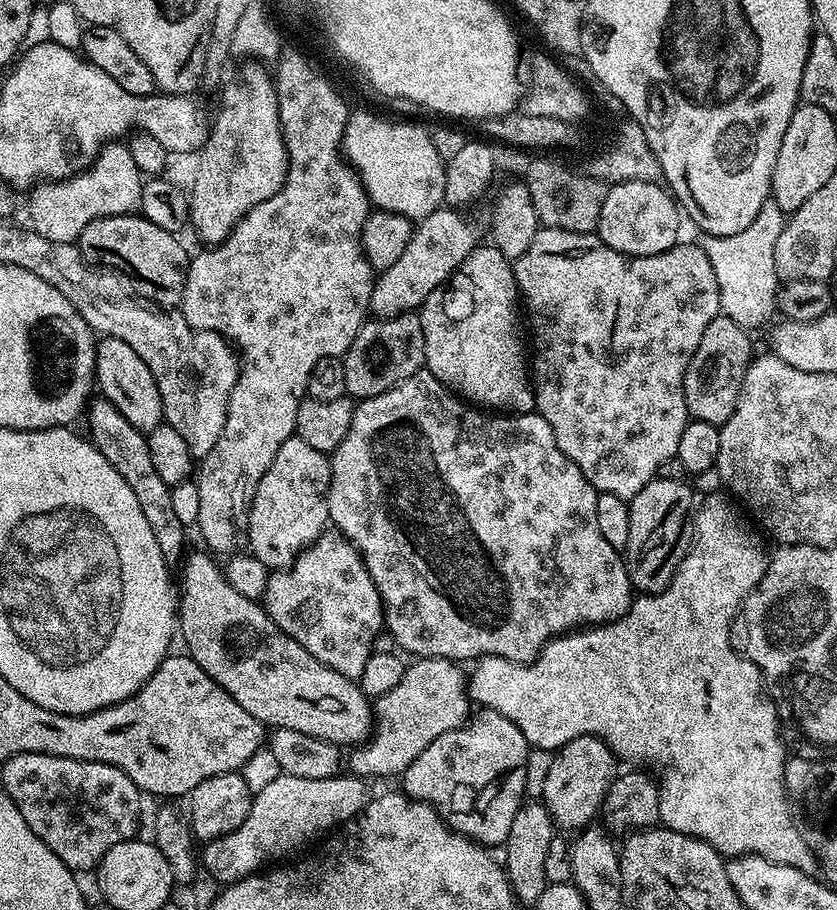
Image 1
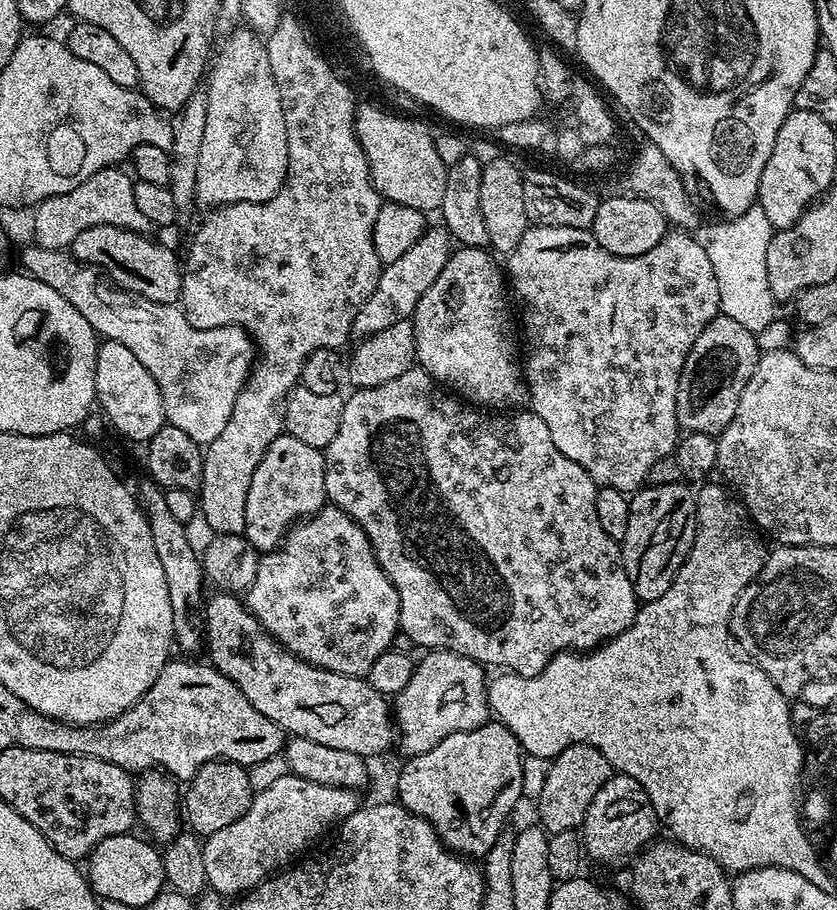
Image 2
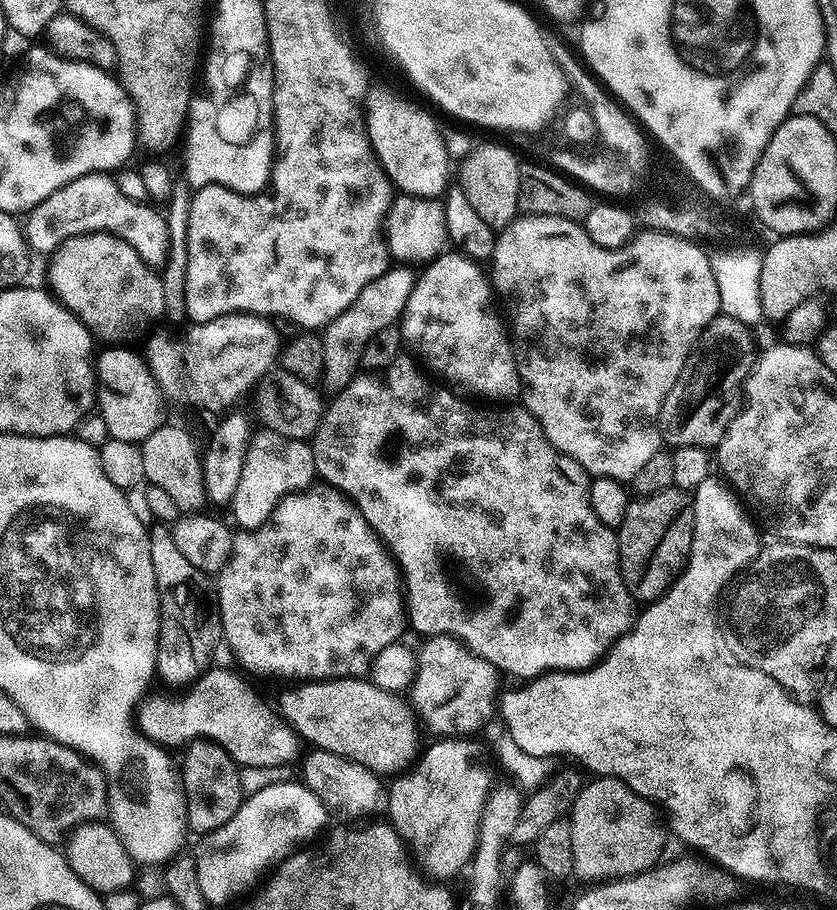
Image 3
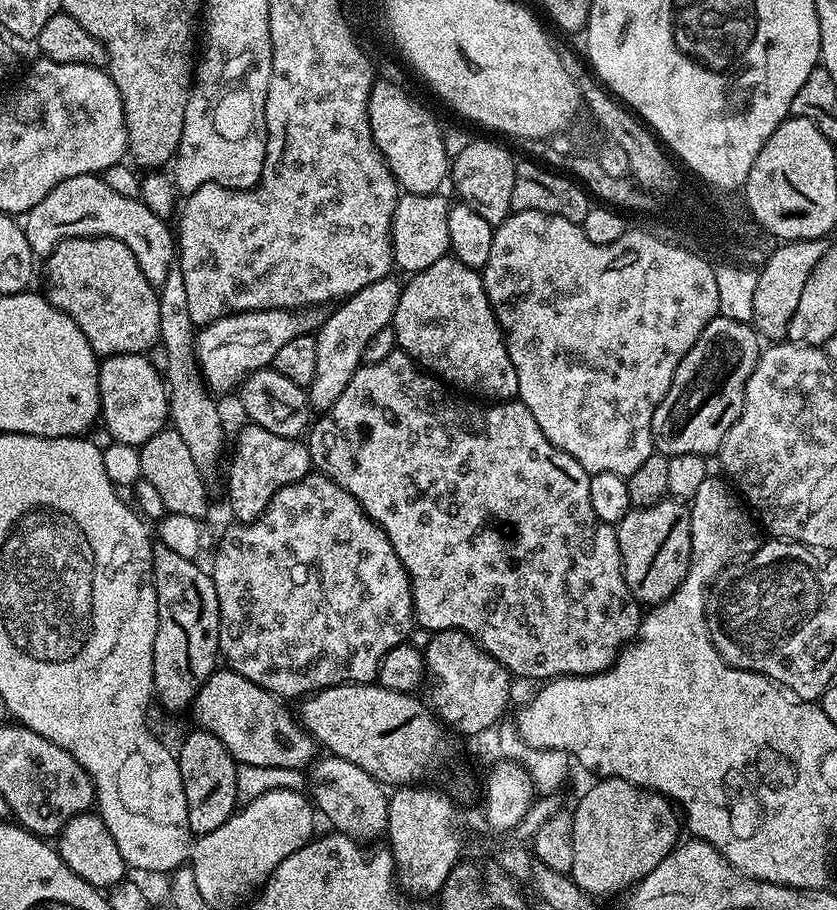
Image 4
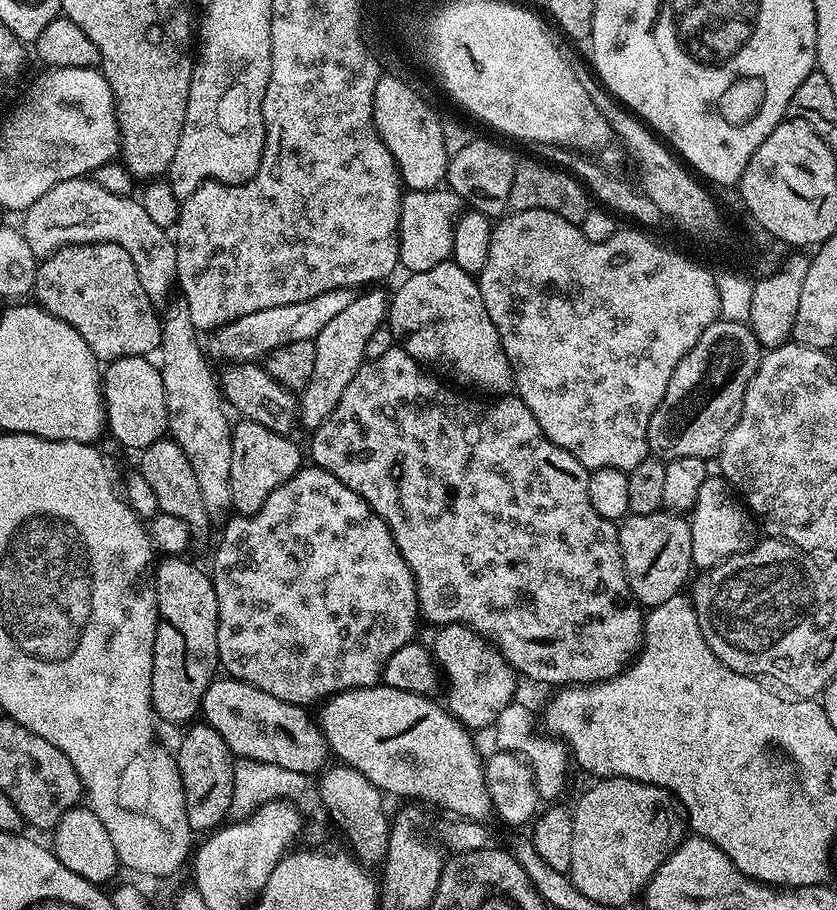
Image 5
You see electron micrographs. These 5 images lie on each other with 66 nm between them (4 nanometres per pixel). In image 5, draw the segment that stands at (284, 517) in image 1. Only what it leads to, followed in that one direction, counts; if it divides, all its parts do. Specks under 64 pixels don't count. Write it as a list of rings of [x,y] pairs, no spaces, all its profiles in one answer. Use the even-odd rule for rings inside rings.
[[[241,419],[231,429],[233,453],[230,459],[231,507],[240,514],[257,512],[269,494],[302,467],[300,448],[287,435],[266,430],[253,420]]]

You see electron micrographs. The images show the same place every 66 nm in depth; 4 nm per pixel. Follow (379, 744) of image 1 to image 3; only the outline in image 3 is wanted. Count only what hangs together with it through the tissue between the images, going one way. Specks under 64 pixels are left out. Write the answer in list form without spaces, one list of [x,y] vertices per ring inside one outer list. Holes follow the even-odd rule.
[[[429,636],[423,641],[424,645],[416,652],[416,677],[410,689],[410,707],[418,717],[419,723],[424,724],[433,732],[436,738],[464,738],[476,734],[479,728],[488,724],[491,716],[498,712],[498,691],[496,687],[502,681],[501,673],[494,665],[486,662],[478,654],[474,654],[461,640],[452,636]]]

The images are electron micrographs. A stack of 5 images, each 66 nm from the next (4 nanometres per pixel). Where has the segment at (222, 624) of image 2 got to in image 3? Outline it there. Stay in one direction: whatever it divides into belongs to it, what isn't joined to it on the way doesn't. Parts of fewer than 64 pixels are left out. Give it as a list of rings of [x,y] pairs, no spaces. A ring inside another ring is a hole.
[[[353,678],[351,680],[310,680],[307,682],[293,683],[293,688],[288,688],[280,696],[280,705],[278,711],[283,716],[286,723],[296,732],[301,741],[307,742],[312,748],[321,748],[322,750],[330,750],[330,754],[342,754],[342,758],[350,758],[354,762],[358,762],[362,766],[366,766],[371,772],[377,774],[385,774],[384,772],[399,773],[401,770],[407,769],[409,765],[417,759],[418,747],[416,748],[416,728],[418,729],[418,718],[407,703],[404,704],[399,695],[394,692],[387,692],[378,686],[372,684],[368,678]]]

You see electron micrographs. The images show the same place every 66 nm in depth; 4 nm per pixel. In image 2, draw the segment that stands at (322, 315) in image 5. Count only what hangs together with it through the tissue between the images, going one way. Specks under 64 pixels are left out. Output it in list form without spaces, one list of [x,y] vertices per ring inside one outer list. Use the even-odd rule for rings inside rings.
[[[35,242],[29,244],[29,248],[20,252],[19,267],[38,282],[54,286],[54,290],[58,290],[58,294],[62,294],[62,298],[66,298],[66,302],[70,302],[70,306],[74,306],[74,310],[78,310],[78,314],[82,314],[82,318],[90,322],[97,337],[122,342],[122,346],[130,349],[134,358],[138,358],[138,362],[146,366],[150,378],[158,382],[167,423],[178,426],[178,430],[183,430],[188,437],[194,438],[196,444],[207,446],[214,442],[214,438],[218,438],[218,434],[226,430],[226,422],[230,422],[230,410],[234,410],[234,402],[238,402],[238,394],[254,367],[254,341],[248,331],[238,326],[198,330],[190,326],[190,322],[186,322],[184,309],[179,303],[163,304],[140,296],[137,292],[126,292],[101,275],[95,267],[76,259],[71,251],[43,248]]]

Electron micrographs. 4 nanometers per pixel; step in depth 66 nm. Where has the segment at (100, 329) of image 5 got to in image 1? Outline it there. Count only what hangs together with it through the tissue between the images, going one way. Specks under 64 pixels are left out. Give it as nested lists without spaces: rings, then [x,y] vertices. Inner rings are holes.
[[[139,214],[107,216],[90,222],[90,226],[82,230],[78,247],[89,261],[125,277],[128,275],[140,287],[141,297],[149,296],[144,298],[153,305],[172,310],[179,305],[184,293],[190,259],[190,252],[180,245],[180,238],[177,233],[162,230],[162,226],[154,226],[154,222]]]

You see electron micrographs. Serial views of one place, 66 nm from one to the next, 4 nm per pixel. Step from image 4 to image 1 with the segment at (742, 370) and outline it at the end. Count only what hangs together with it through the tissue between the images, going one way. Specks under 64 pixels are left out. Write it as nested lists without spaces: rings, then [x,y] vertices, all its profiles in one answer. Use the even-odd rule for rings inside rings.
[[[723,314],[706,326],[706,334],[702,334],[702,342],[698,342],[694,358],[690,358],[684,379],[686,406],[691,419],[722,426],[734,414],[744,375],[754,359],[752,340],[748,336],[751,335],[744,327]]]

